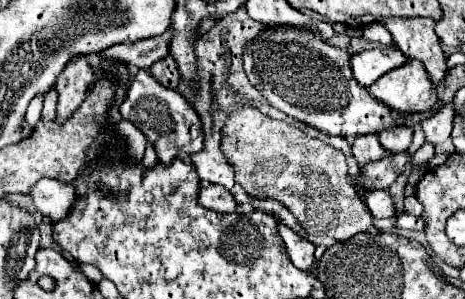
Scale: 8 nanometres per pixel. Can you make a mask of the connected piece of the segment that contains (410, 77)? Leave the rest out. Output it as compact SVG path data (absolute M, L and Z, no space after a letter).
M408 61L368 87L370 95L398 113L422 113L436 101L436 87L420 61Z

